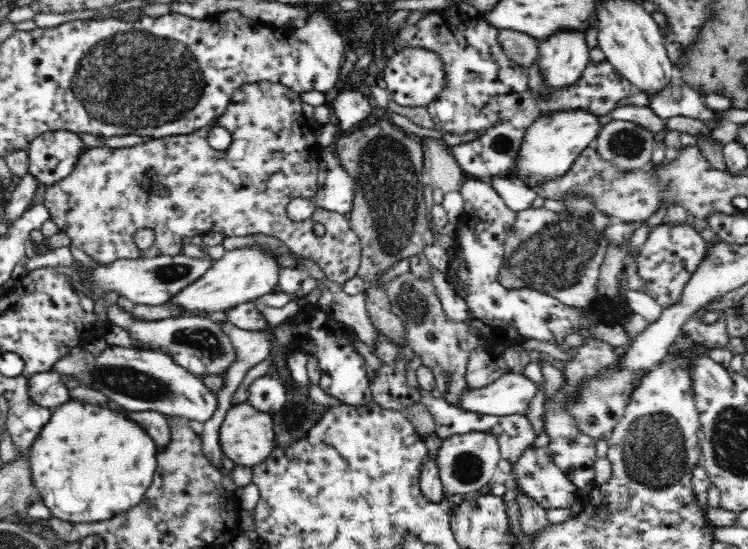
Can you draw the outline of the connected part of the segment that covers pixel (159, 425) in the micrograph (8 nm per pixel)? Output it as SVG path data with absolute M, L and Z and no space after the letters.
M109 402L110 407L114 410L125 414L130 420L139 422L140 428L143 428L148 432L148 437L152 438L152 441L158 448L164 450L168 444L170 444L170 432L169 432L169 419L168 416L160 413L150 411L129 411L122 407L114 407Z

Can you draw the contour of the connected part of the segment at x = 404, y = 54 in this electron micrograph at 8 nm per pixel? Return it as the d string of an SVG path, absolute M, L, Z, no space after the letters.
M402 47L391 57L381 62L379 81L385 86L388 96L399 106L421 108L428 107L440 96L446 86L444 63L436 51L418 48Z

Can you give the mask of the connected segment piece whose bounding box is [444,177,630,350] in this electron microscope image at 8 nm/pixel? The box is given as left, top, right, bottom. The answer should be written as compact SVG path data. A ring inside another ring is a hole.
M470 177L462 183L459 191L464 199L463 215L456 226L455 242L459 254L455 251L444 276L453 284L458 296L466 301L469 308L466 322L477 336L486 339L497 349L502 346L511 348L532 339L569 350L565 342L568 335L576 334L581 329L590 331L591 325L595 329L602 323L622 324L630 316L626 311L630 306L622 293L621 284L617 297L602 299L599 302L595 299L590 308L566 306L557 298L533 288L504 288L498 282L497 276L503 263L504 241L512 230L516 210L510 210L492 185L488 185L484 180Z

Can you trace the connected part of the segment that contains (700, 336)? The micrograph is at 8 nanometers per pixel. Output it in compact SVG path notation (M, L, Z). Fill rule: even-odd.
M704 305L686 324L682 325L682 334L688 335L693 344L706 345L706 349L726 349L726 344L730 340L730 336L726 331L726 318L720 316L714 324L705 324L700 319L706 312L707 306Z

